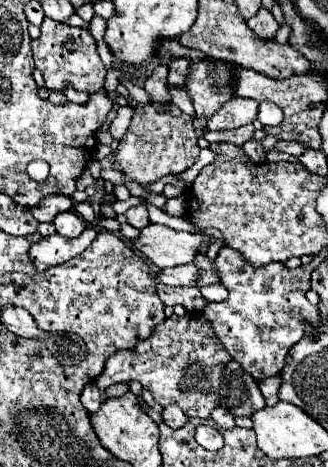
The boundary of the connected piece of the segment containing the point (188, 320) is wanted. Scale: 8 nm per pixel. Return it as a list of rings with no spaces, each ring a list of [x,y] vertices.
[[[189,313],[185,317],[171,315],[159,323],[147,339],[139,341],[135,349],[121,349],[111,355],[105,361],[103,373],[95,379],[95,385],[99,389],[107,389],[113,383],[139,381],[159,405],[177,405],[187,417],[207,419],[221,403],[219,391],[229,361],[231,355],[215,337],[213,327],[203,313]]]

